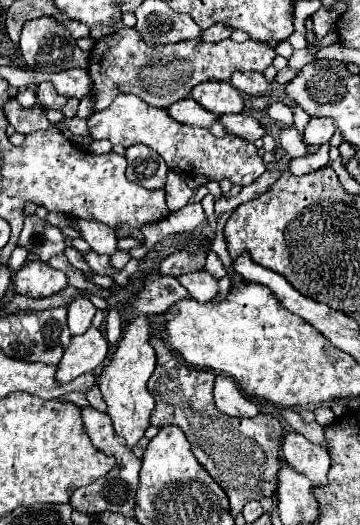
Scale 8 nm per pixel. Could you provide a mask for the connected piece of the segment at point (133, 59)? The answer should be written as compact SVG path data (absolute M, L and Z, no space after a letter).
M123 27L113 35L101 39L91 49L89 75L93 81L95 107L93 111L105 109L121 93L133 93L153 107L169 107L175 101L189 97L191 89L203 81L229 81L235 71L265 71L275 59L275 47L261 41L235 43L225 39L221 43L197 43L179 41L171 45L149 47L141 41L135 29Z

